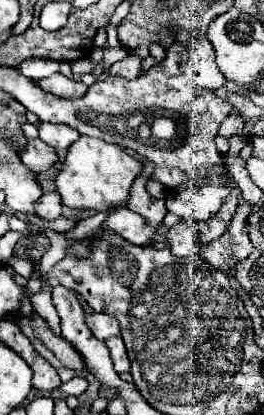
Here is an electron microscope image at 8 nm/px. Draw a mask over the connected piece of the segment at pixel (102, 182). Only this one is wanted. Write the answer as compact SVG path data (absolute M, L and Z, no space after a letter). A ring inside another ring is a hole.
M80 136L68 150L62 170L56 178L56 190L62 196L62 204L74 210L88 212L112 212L126 206L130 200L130 186L142 172L142 162L128 156L120 146L108 144L98 138Z

